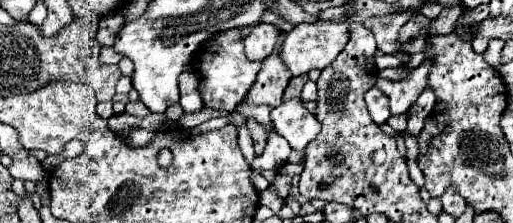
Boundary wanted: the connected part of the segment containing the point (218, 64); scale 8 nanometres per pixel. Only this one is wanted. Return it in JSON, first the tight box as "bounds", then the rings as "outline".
{"bounds":[193,29,263,113],"outline":[[[227,29],[219,31],[219,37],[215,41],[205,43],[205,57],[203,63],[193,63],[195,71],[199,73],[199,93],[203,99],[203,105],[207,109],[227,111],[231,113],[247,95],[251,89],[251,83],[255,83],[255,75],[259,73],[263,61],[255,63],[249,61],[243,49],[243,39],[239,37],[239,29]]]}

